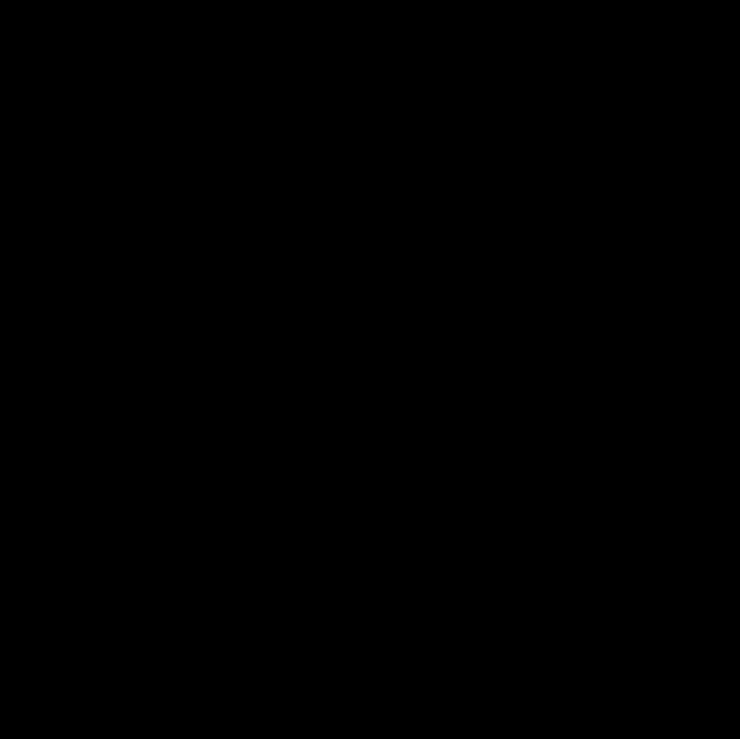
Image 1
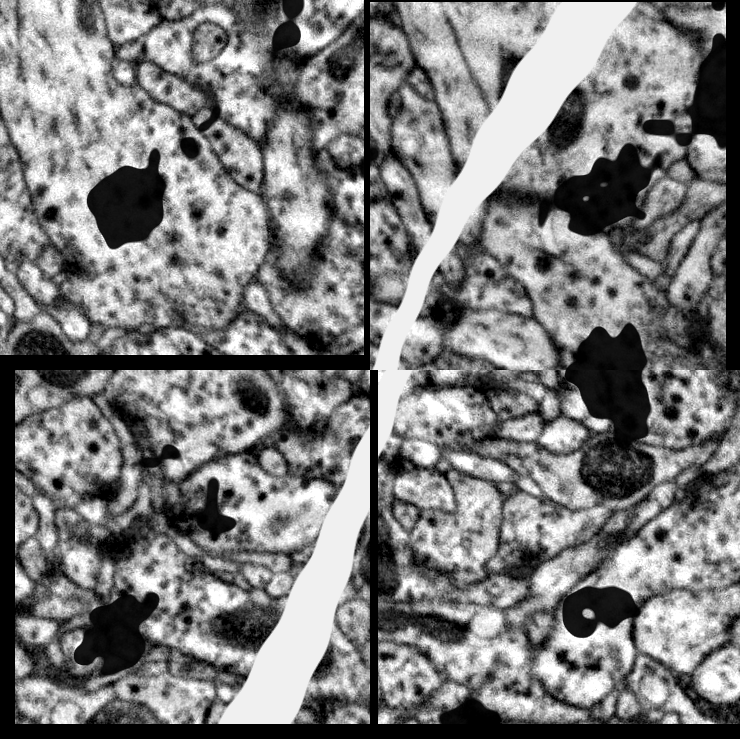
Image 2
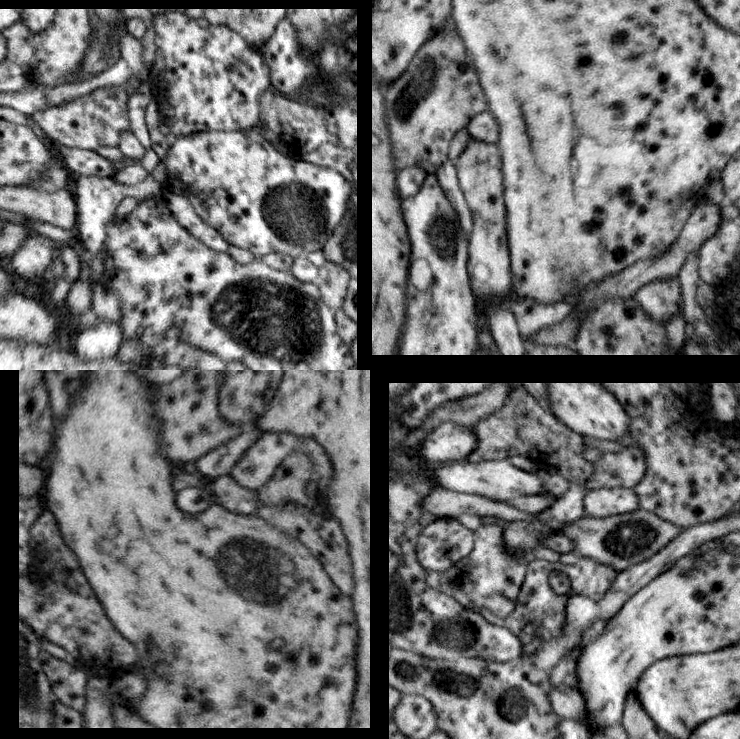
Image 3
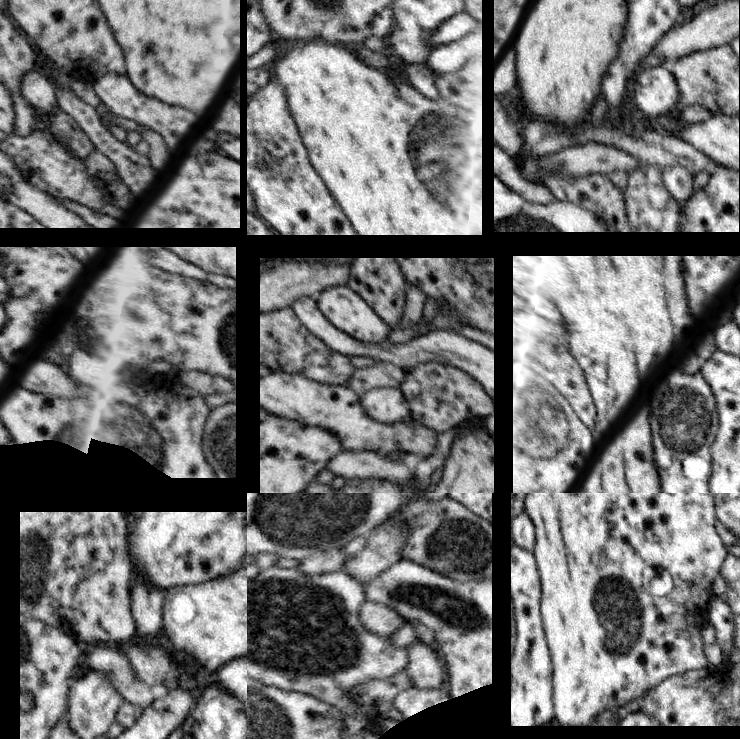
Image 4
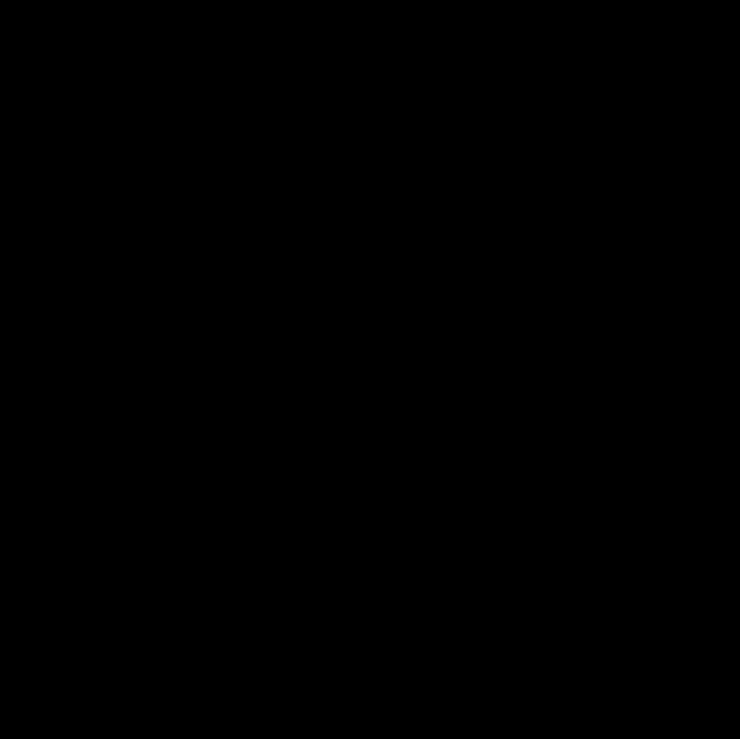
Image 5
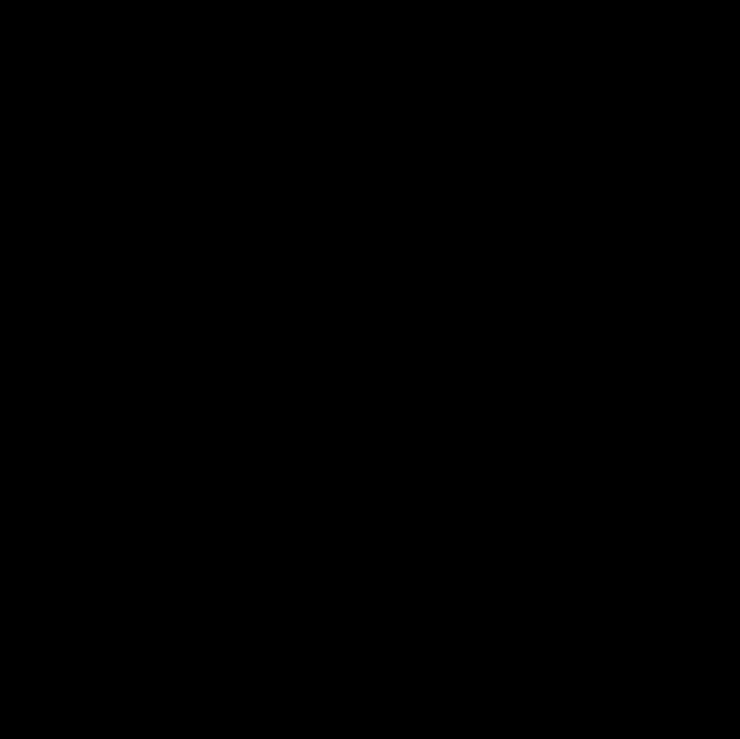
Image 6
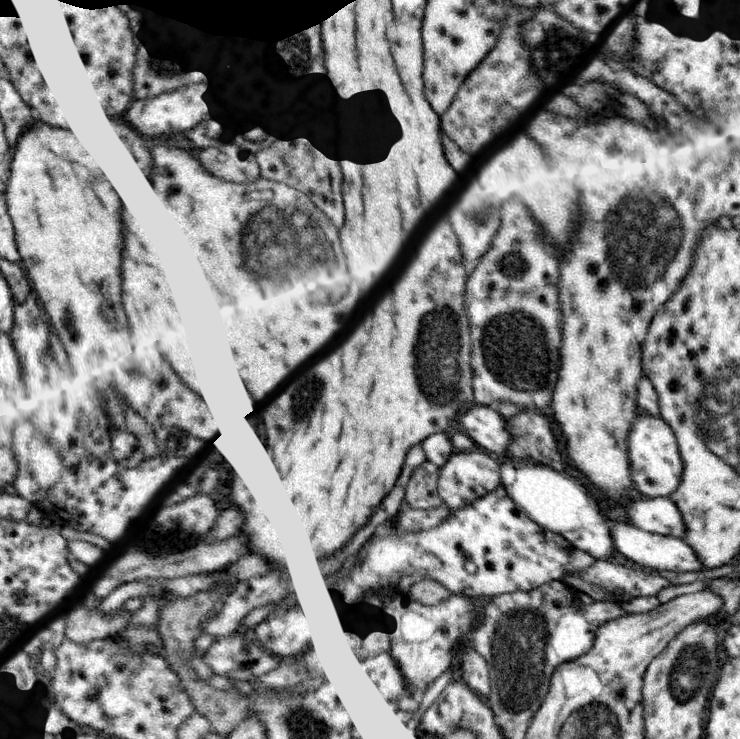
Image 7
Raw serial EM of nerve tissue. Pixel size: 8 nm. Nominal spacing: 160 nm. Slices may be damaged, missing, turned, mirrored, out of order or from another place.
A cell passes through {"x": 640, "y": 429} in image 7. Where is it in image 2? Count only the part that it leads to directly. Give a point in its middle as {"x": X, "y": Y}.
{"x": 520, "y": 349}

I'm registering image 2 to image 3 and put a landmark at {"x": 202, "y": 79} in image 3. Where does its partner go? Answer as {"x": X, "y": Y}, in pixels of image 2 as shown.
{"x": 189, "y": 393}

